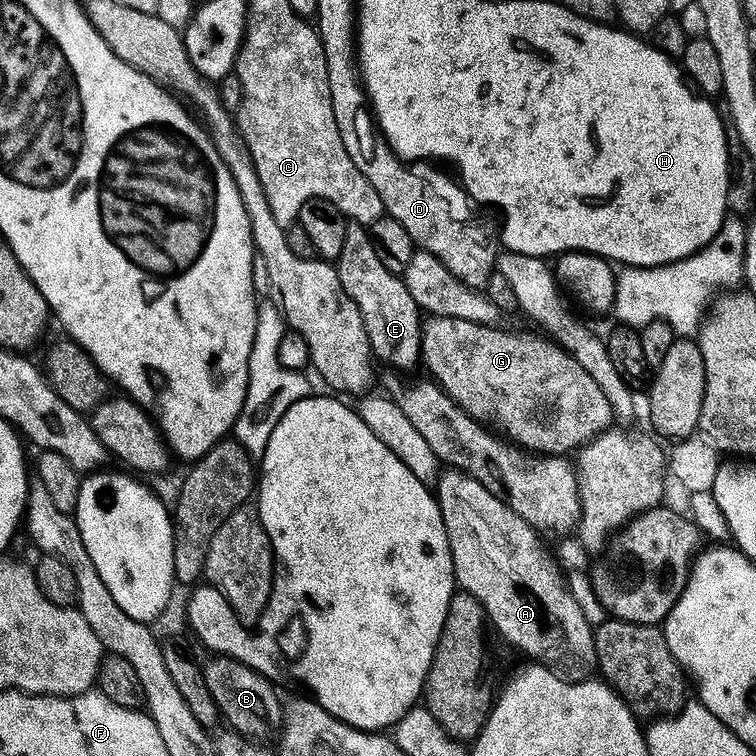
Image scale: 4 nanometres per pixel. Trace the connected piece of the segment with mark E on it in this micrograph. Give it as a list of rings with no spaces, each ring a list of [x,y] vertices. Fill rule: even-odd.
[[[355,222],[344,230],[344,240],[340,244],[340,256],[334,262],[342,290],[358,306],[362,322],[366,326],[368,341],[377,361],[385,360],[389,369],[412,368],[421,363],[420,330],[422,310],[414,302],[410,290],[406,290],[403,279],[397,273],[382,266],[382,258],[374,250],[369,229]]]

